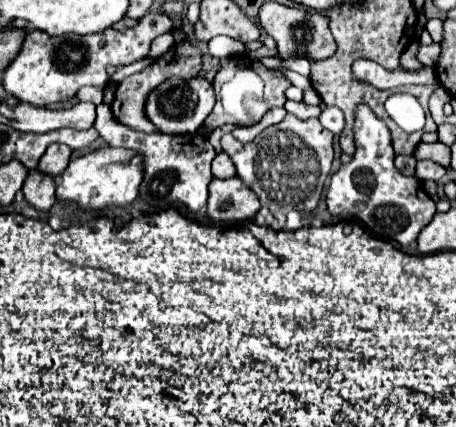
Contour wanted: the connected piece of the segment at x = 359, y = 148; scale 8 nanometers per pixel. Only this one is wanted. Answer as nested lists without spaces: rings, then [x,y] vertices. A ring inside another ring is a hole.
[[[358,104],[354,110],[354,146],[356,152],[352,162],[342,164],[330,178],[326,194],[330,214],[340,220],[358,220],[372,236],[380,240],[398,242],[400,246],[412,244],[420,230],[436,214],[436,202],[426,194],[424,184],[416,176],[404,176],[398,172],[394,166],[396,152],[392,148],[390,130],[368,108],[368,104]]]

